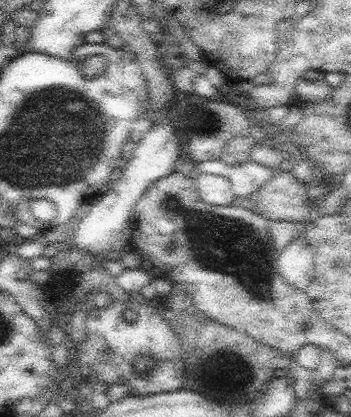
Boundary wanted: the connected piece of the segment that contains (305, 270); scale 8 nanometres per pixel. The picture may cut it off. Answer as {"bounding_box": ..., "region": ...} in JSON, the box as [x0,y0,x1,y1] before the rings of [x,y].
{"bounding_box":[279,235,315,291],"region":[[[299,235],[280,252],[279,273],[298,290],[307,291],[315,277],[315,250],[304,235]]]}

